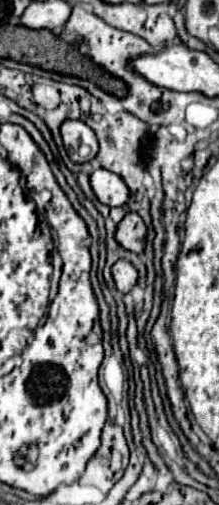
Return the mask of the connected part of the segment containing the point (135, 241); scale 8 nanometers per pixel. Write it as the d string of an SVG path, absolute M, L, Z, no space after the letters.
M127 213L127 217L119 223L115 235L119 245L133 253L141 253L145 249L145 237L147 237L147 225L137 213Z

